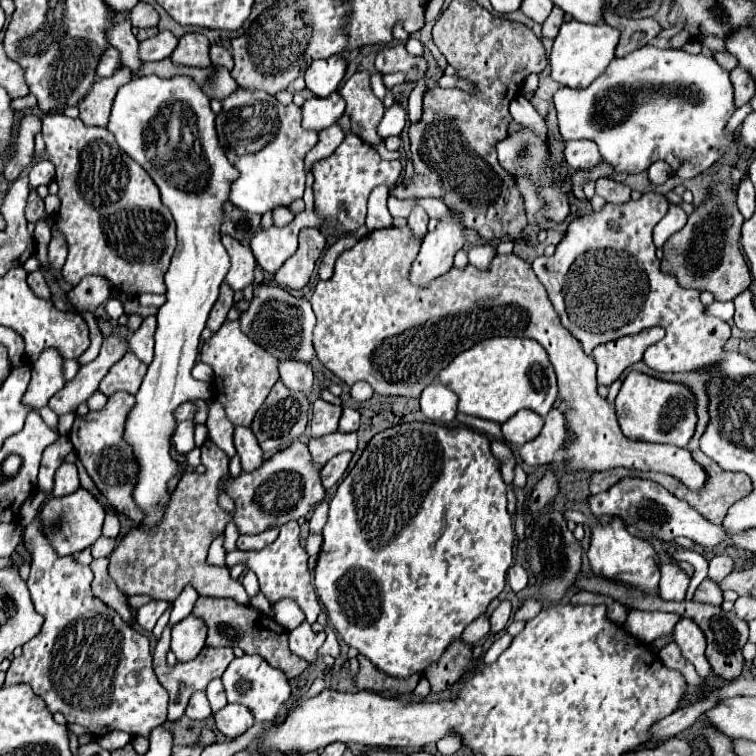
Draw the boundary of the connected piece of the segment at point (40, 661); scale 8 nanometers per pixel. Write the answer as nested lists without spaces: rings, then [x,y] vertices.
[[[38,518],[26,526],[24,544],[32,552],[32,570],[28,578],[28,590],[38,614],[44,616],[42,630],[30,642],[24,644],[22,656],[14,658],[2,688],[12,684],[30,684],[32,690],[42,696],[52,712],[62,712],[68,722],[84,726],[92,736],[100,738],[112,730],[122,730],[130,736],[148,738],[150,732],[166,722],[168,692],[158,682],[152,670],[150,642],[144,634],[132,630],[110,606],[98,600],[92,590],[92,570],[78,564],[72,556],[56,556],[48,540],[40,532]]]

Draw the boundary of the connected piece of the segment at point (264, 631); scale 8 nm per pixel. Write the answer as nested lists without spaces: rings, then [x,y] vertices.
[[[200,596],[196,600],[196,606],[192,610],[192,616],[202,618],[208,628],[206,636],[206,646],[240,646],[246,654],[260,654],[270,666],[280,668],[290,680],[298,678],[308,664],[294,656],[288,648],[288,632],[274,620],[270,620],[266,614],[258,612],[252,606],[240,606],[232,598],[210,598],[210,596]]]

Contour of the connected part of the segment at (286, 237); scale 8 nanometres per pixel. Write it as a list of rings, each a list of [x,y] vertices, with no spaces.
[[[312,170],[306,174],[306,187],[302,200],[305,202],[304,212],[297,213],[290,224],[284,228],[262,228],[250,240],[250,250],[254,252],[260,268],[264,272],[274,274],[298,248],[298,232],[305,227],[319,228],[322,219],[314,212],[314,196],[312,185],[314,177]]]

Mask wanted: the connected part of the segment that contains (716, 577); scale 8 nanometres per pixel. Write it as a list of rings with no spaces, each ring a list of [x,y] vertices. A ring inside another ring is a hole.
[[[714,556],[710,560],[710,564],[708,564],[708,578],[714,580],[714,582],[720,582],[726,576],[726,572],[732,570],[732,568],[734,568],[732,558],[728,558],[728,556]]]

